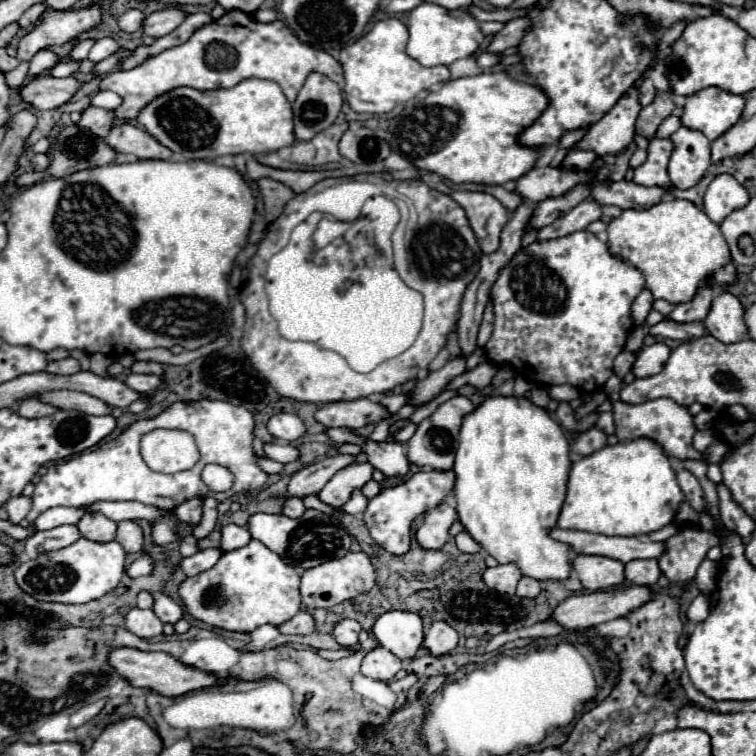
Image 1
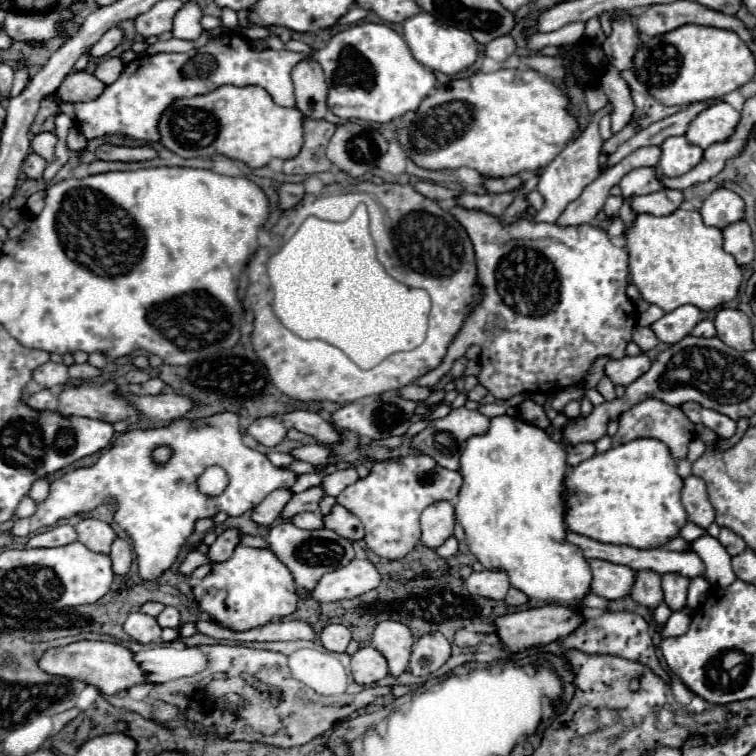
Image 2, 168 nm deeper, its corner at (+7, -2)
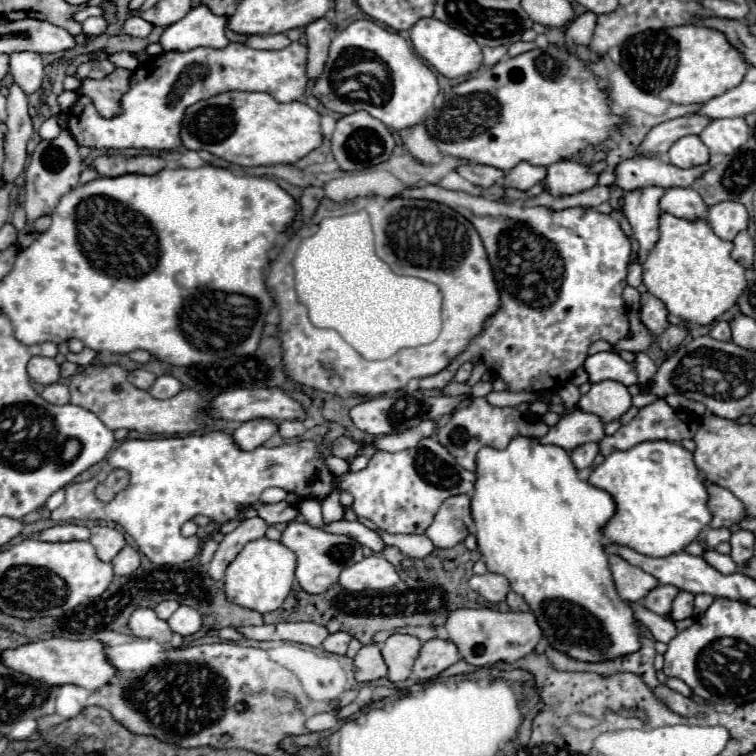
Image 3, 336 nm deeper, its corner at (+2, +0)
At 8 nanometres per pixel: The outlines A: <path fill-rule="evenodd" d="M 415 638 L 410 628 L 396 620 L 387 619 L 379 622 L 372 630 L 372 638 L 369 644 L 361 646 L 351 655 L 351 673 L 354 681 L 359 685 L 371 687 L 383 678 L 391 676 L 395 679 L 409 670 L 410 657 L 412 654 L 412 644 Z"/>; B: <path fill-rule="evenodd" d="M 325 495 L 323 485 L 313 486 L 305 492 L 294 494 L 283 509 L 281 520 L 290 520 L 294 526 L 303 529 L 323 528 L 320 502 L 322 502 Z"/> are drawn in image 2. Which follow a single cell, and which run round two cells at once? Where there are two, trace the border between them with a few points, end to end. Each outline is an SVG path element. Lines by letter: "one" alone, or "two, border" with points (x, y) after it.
A: two, border (369, 644), (385, 658), (390, 675)
B: two, border (319, 513), (300, 511), (295, 513), (290, 519)

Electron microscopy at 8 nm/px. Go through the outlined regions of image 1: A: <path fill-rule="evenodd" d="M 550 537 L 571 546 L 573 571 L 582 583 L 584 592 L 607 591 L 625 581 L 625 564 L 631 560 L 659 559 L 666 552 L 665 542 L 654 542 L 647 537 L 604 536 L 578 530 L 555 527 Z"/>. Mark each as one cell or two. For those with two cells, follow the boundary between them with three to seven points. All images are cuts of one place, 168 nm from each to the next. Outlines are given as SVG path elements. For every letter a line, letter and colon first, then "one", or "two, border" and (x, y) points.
A: two, border (574, 555), (580, 553), (606, 555), (624, 564)

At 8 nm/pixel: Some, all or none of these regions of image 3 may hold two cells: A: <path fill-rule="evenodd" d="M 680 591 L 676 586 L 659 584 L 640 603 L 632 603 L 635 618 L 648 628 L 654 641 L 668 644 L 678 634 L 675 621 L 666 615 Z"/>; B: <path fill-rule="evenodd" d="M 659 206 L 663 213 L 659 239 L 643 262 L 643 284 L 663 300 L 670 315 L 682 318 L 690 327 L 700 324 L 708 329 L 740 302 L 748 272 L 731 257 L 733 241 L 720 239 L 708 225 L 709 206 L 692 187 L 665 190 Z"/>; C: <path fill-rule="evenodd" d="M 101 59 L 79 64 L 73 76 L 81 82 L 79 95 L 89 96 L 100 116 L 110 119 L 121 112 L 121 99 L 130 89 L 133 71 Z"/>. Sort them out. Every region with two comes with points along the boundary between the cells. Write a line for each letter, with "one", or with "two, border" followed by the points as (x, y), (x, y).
A: two, border (640, 603), (655, 613), (665, 616)
B: two, border (663, 213), (671, 213), (690, 221), (694, 219), (706, 221)
C: two, border (116, 67), (104, 77), (99, 79), (86, 78), (81, 82)

